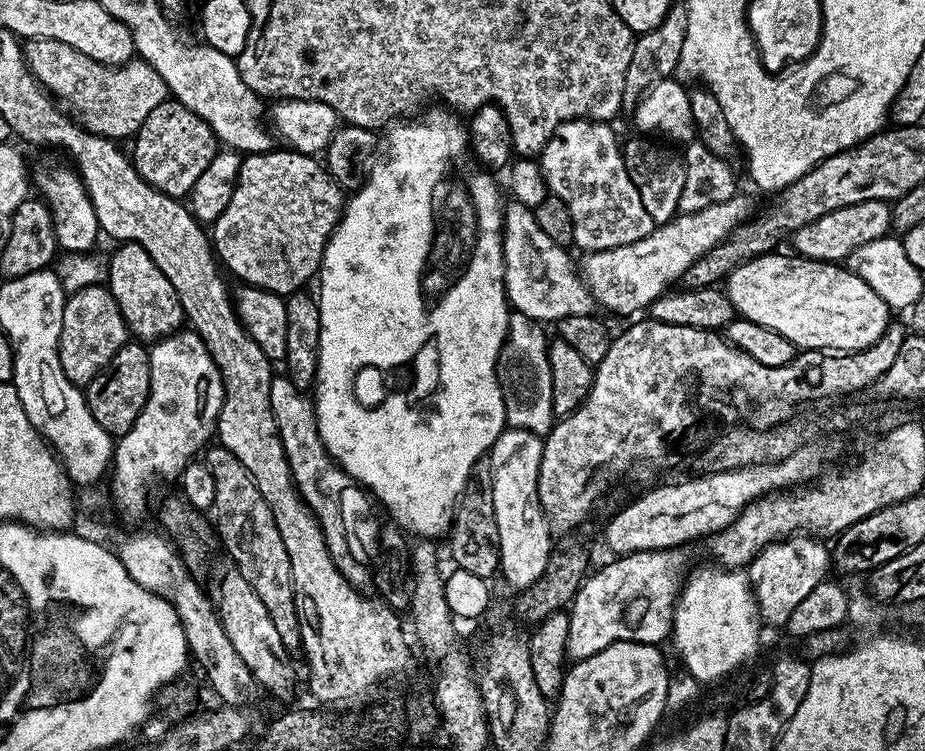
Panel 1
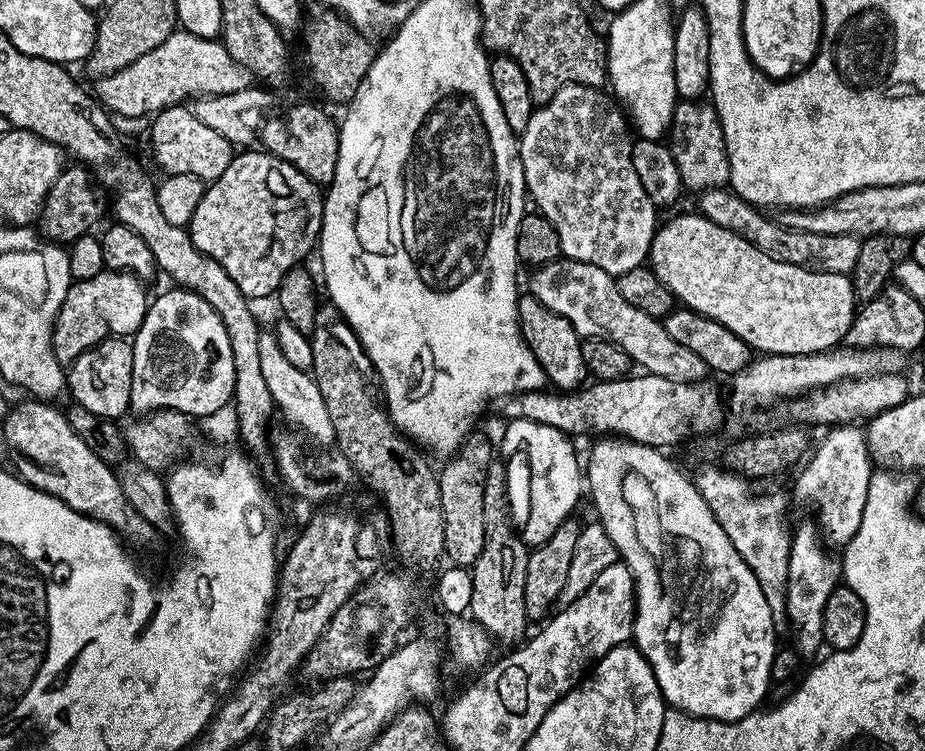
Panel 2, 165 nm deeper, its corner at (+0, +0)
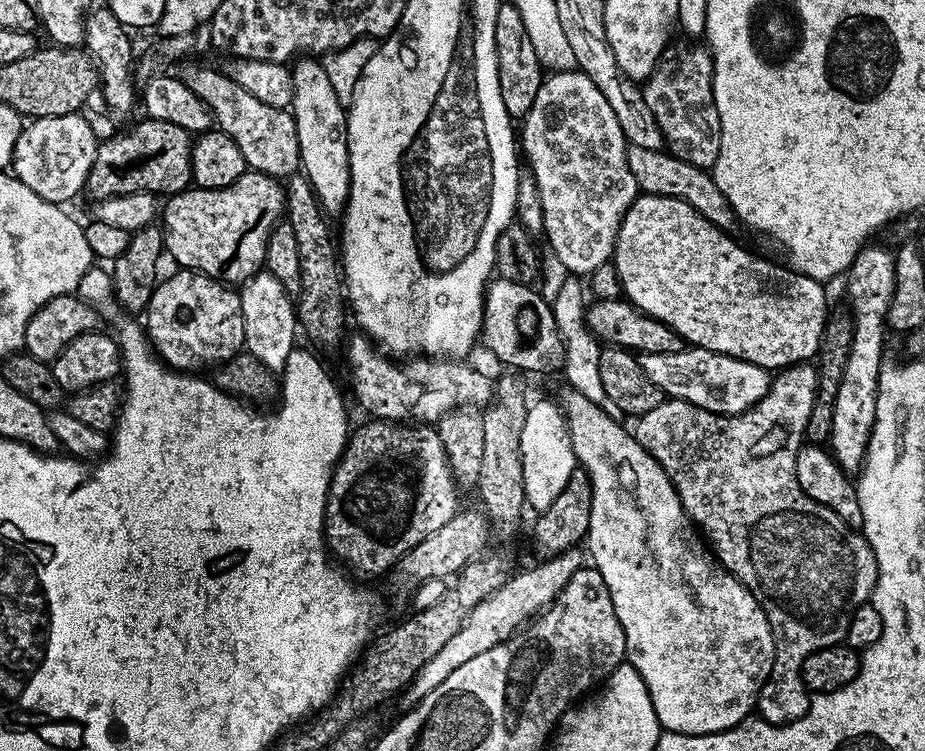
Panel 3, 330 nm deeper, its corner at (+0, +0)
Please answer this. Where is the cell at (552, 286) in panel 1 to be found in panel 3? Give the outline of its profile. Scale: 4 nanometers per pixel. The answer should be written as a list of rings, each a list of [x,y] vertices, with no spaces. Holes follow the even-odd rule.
[[[695,346],[670,354],[645,352],[639,357],[639,362],[646,370],[650,382],[657,384],[665,397],[693,404],[719,416],[736,416],[753,408],[767,394],[770,383],[770,372],[767,368]]]

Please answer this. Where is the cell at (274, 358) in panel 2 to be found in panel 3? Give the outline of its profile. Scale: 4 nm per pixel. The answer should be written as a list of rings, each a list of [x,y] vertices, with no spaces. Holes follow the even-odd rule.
[[[261,270],[244,281],[239,294],[242,302],[244,348],[274,374],[283,373],[286,358],[297,347],[296,332],[298,336],[296,310],[289,291],[267,270]]]

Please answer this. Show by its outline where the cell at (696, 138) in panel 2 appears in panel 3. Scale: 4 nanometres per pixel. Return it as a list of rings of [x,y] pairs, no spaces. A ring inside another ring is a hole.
[[[673,43],[660,55],[660,61],[643,85],[644,101],[646,106],[650,106],[650,114],[654,114],[658,128],[662,130],[667,151],[682,158],[682,162],[690,162],[690,166],[710,170],[714,162],[718,162],[718,150],[722,146],[722,122],[718,118],[712,85],[712,53],[703,43],[684,43],[688,44]]]

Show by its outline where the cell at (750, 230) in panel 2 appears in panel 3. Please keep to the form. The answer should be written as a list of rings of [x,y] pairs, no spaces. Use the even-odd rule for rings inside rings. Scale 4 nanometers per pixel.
[[[631,146],[628,150],[628,165],[630,174],[634,174],[636,187],[641,193],[649,196],[665,196],[678,198],[686,202],[698,214],[702,214],[716,228],[732,230],[737,227],[736,211],[726,202],[726,196],[714,182],[711,171],[690,166],[690,162],[682,162],[682,158],[672,155],[664,148],[646,150],[646,146]]]

